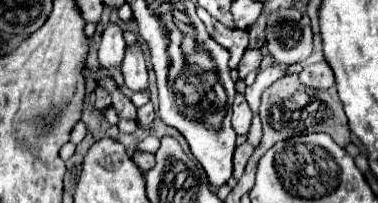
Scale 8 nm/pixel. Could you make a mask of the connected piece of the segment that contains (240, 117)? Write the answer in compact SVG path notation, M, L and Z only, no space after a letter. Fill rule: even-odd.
M236 95L234 99L234 107L232 107L232 127L238 135L248 135L252 123L252 111L244 99L244 95Z

